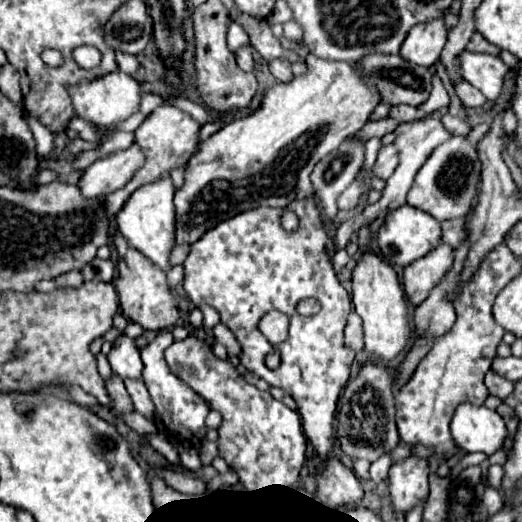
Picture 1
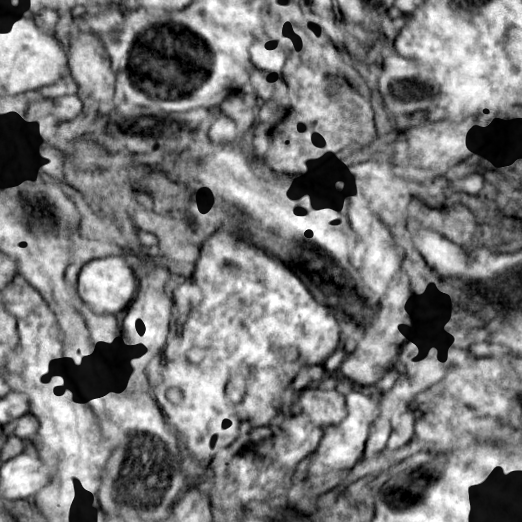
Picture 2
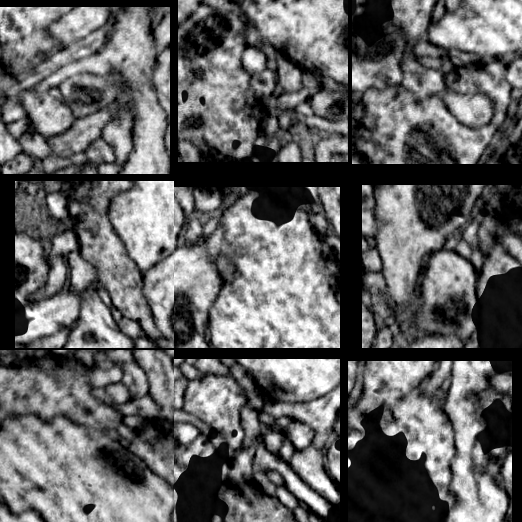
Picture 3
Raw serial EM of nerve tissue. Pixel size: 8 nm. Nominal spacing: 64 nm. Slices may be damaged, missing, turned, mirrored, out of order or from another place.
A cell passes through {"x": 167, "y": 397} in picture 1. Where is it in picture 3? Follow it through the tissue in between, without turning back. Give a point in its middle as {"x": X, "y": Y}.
{"x": 183, "y": 434}

